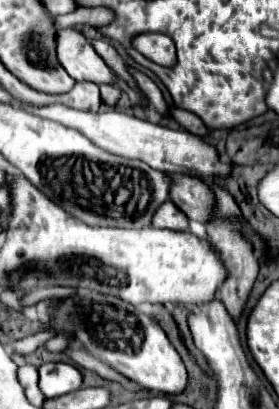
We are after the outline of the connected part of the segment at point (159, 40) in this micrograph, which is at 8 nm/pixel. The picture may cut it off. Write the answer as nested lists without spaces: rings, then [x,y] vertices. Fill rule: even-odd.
[[[140,34],[134,38],[134,48],[156,64],[172,66],[176,62],[174,42],[164,34]]]

